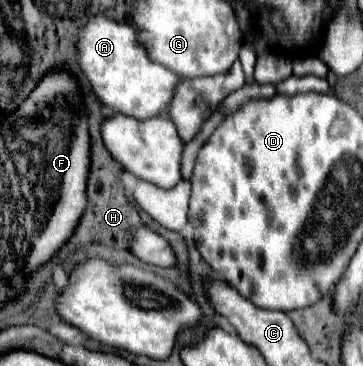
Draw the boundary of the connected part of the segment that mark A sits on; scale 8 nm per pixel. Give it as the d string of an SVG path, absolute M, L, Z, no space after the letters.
M104 16L90 18L78 36L78 52L80 70L90 80L94 94L104 106L112 106L116 112L142 120L160 116L170 108L180 76L150 60L150 52L140 42L138 30L132 24L106 20Z

